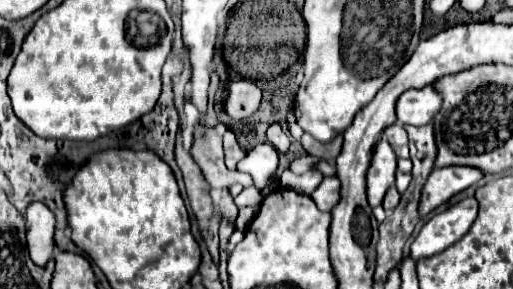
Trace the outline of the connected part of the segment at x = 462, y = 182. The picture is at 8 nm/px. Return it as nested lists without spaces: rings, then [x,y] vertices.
[[[467,166],[435,168],[421,194],[421,216],[429,214],[439,204],[459,194],[461,190],[477,184],[481,178],[483,172],[479,172],[479,168],[467,168]]]

